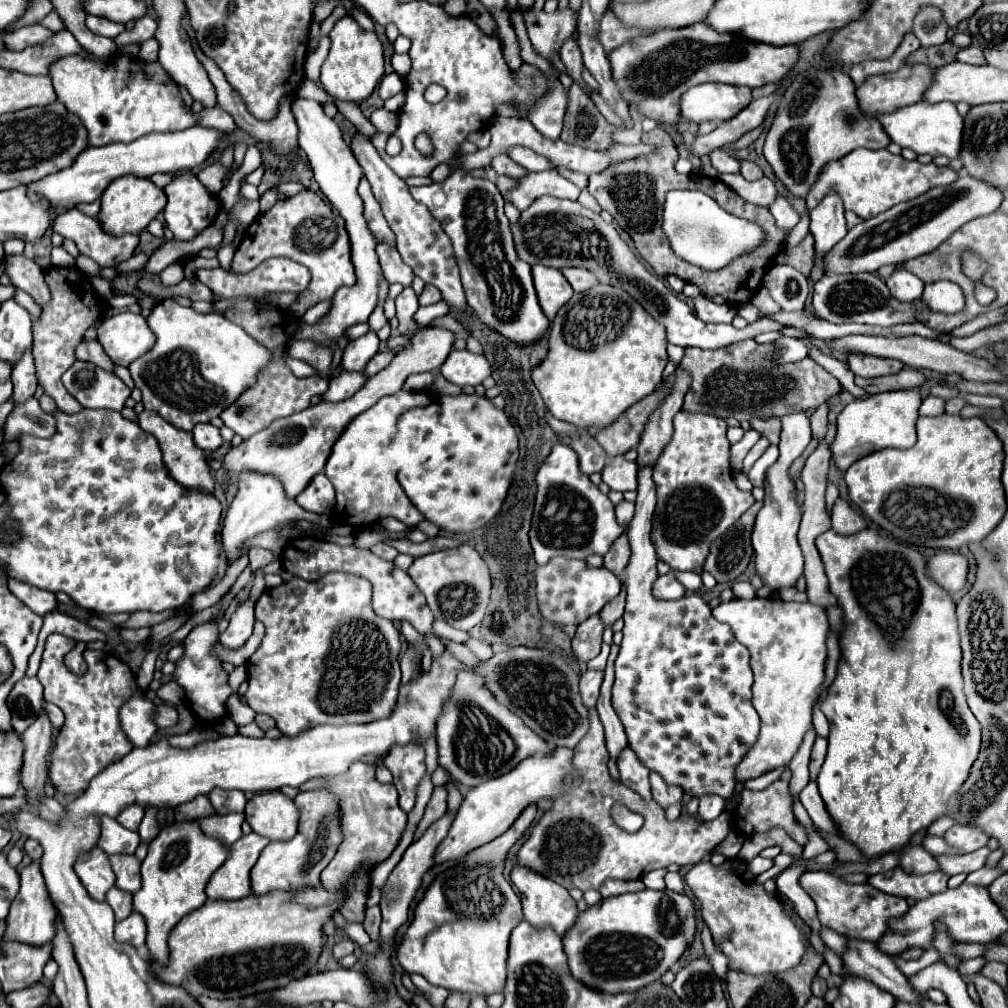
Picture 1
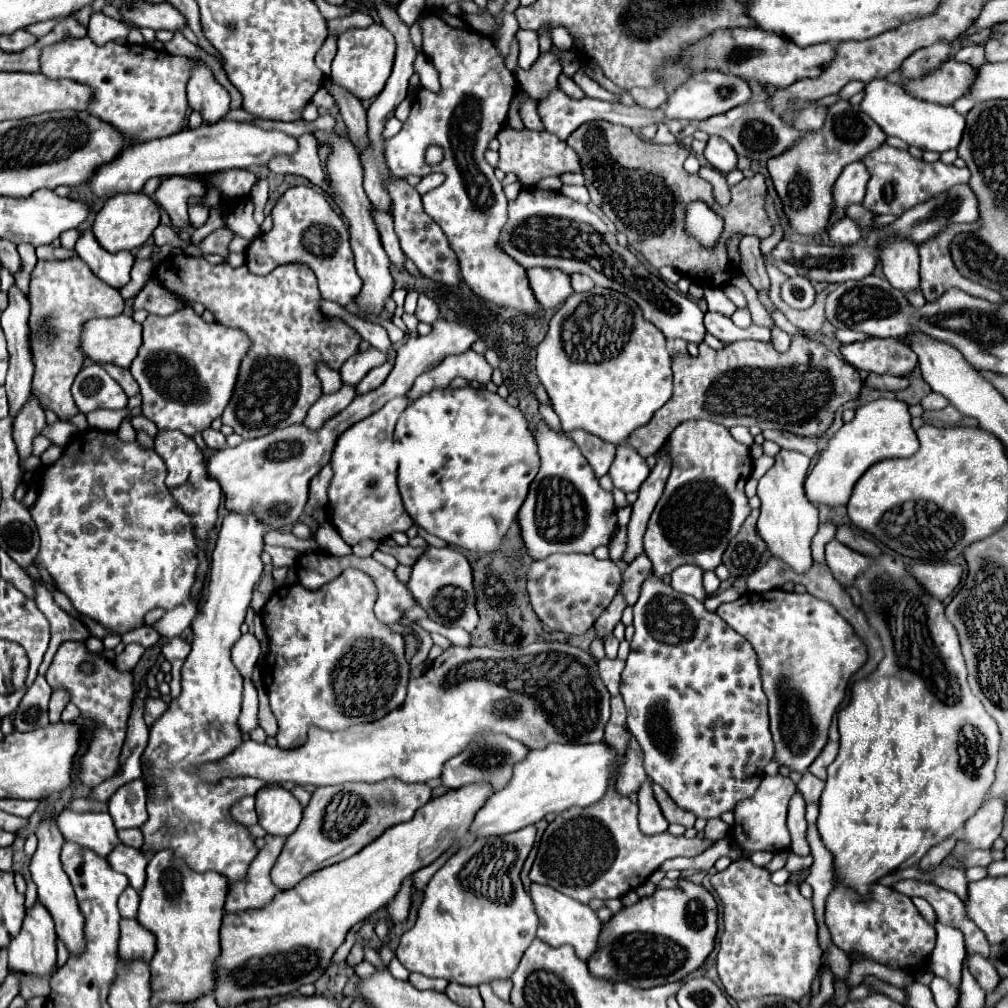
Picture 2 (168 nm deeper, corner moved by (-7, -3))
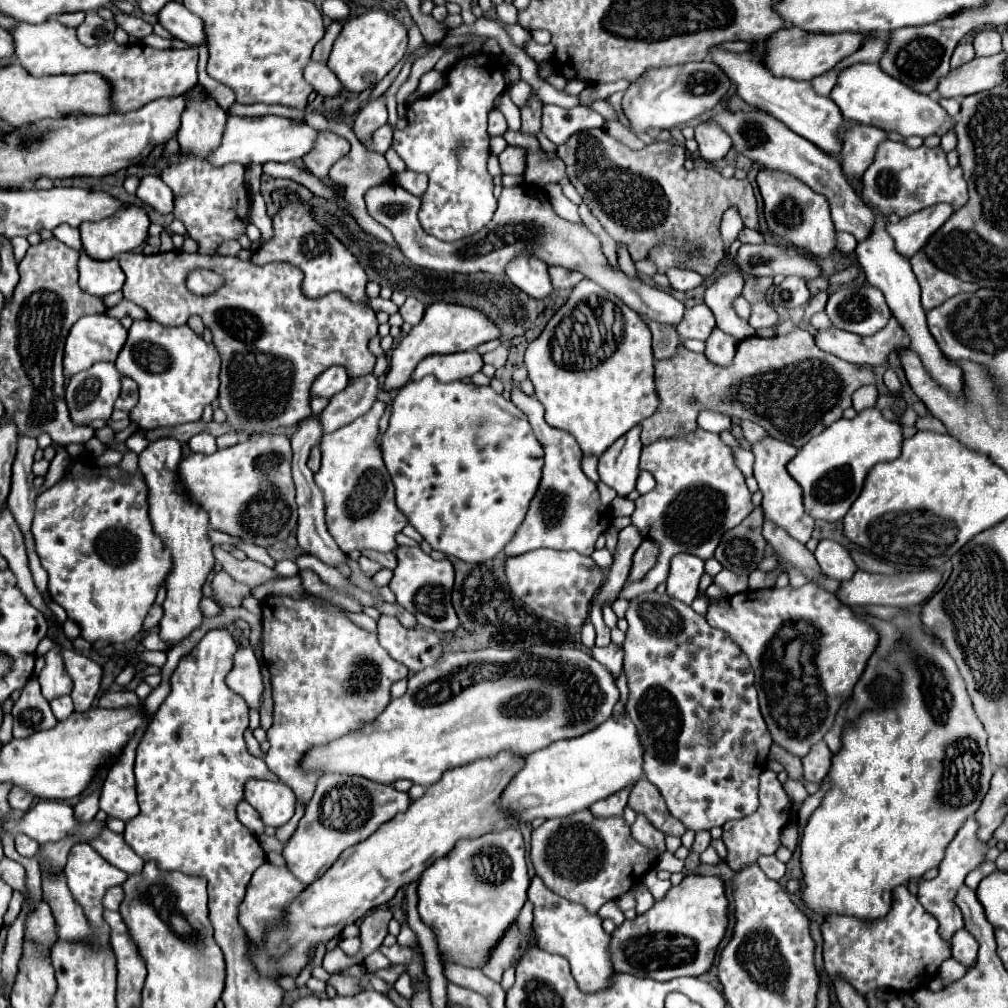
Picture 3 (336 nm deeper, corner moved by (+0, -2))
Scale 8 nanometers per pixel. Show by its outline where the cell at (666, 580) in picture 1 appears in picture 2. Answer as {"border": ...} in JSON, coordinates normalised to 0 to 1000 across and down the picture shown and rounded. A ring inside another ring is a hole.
{"border":[[[686,560],[674,562],[666,569],[666,583],[676,589],[686,589],[697,597],[701,593],[701,589],[697,585],[695,571],[697,571],[697,565],[693,562],[686,562]]]}

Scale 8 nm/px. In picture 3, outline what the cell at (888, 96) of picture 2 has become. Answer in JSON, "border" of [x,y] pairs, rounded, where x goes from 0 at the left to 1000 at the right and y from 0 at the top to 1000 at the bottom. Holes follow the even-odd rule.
{"border":[[[851,63],[847,66],[841,66],[839,70],[833,70],[831,82],[827,84],[827,90],[823,92],[823,98],[833,106],[837,118],[843,118],[855,124],[865,124],[875,130],[889,130],[897,136],[903,136],[903,134],[921,136],[925,132],[935,134],[944,128],[944,118],[931,104],[931,100],[879,74],[871,63],[869,64]]]}

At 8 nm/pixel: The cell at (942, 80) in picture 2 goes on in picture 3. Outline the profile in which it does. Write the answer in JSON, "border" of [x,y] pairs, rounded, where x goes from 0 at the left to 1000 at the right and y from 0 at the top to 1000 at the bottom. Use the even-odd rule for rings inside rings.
{"border":[[[990,53],[984,57],[968,57],[962,63],[944,68],[931,84],[933,96],[958,96],[998,82],[996,61],[998,53]]]}

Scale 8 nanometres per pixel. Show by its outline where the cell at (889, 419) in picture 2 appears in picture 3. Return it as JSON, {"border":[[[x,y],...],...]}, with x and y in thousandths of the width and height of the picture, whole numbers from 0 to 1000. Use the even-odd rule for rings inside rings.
{"border":[[[865,404],[853,408],[847,416],[833,416],[825,420],[804,436],[800,443],[782,459],[782,469],[794,481],[800,509],[812,517],[831,517],[835,515],[845,499],[851,495],[861,467],[875,457],[887,457],[893,453],[895,428],[893,422],[875,414],[875,410]]]}

